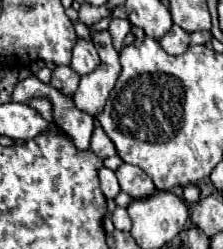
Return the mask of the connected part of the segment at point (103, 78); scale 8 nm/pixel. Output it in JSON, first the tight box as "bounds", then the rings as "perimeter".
{"bounds":[73,31,121,115],"perimeter":[[[109,31],[95,33],[91,39],[99,53],[101,63],[95,71],[81,77],[79,89],[75,91],[73,99],[79,109],[95,115],[95,113],[99,113],[99,109],[103,109],[103,105],[109,97],[109,91],[113,89],[113,85],[121,73],[121,65],[119,65],[119,53],[113,47],[113,39],[111,39]]]}

